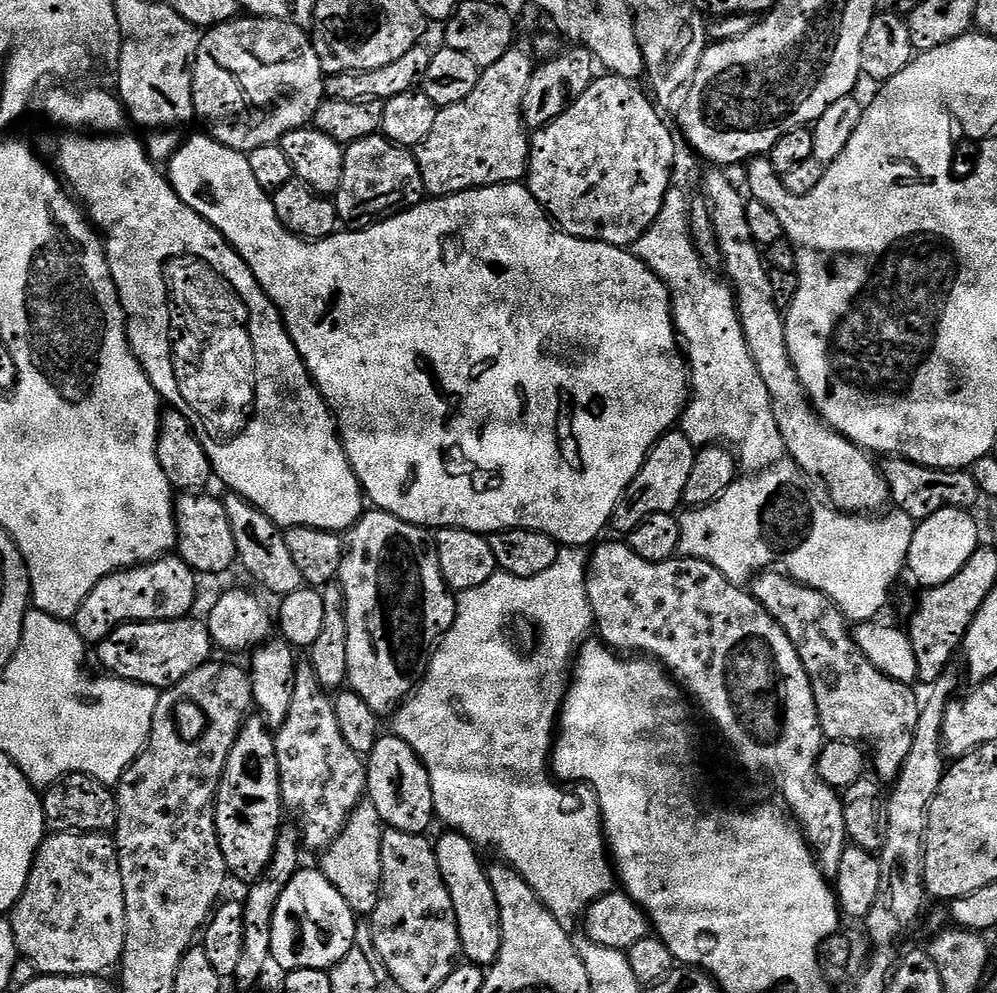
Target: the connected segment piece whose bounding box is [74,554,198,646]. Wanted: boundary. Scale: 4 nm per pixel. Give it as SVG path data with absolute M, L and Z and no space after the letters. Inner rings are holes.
M165 554L149 564L138 564L134 568L121 568L118 572L111 572L109 576L102 578L102 582L98 582L98 586L94 586L94 590L90 590L90 594L77 610L74 617L77 634L86 645L95 646L123 624L137 624L139 620L183 620L196 604L196 580L197 573L176 554Z

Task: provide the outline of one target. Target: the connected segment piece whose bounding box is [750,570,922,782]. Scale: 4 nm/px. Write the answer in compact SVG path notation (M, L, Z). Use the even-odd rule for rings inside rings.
M779 570L760 573L751 581L750 591L753 598L771 614L774 622L782 626L794 650L798 650L798 658L802 658L802 666L812 683L814 702L825 737L832 742L851 742L857 746L867 746L870 749L871 767L872 764L876 767L875 775L881 781L895 781L900 774L900 768L906 762L906 754L910 754L910 746L914 746L914 730L918 726L922 707L922 700L916 697L917 689L882 674L865 658L850 635L849 621L840 613L840 607L830 598L826 598L824 592L814 590L808 584L800 584Z

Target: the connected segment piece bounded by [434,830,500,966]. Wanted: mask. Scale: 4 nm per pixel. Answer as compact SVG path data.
M445 831L445 836L435 841L434 847L438 858L438 870L442 870L442 878L446 882L446 890L450 890L450 902L454 902L454 914L458 922L460 935L460 951L463 959L469 964L490 966L500 953L500 925L497 913L494 911L492 887L488 881L485 861L480 861L481 853L477 845L468 840L461 832Z

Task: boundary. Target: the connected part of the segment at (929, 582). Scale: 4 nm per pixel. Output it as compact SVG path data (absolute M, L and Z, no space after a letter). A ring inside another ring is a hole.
M944 507L937 514L917 523L907 552L906 568L916 578L919 587L937 588L944 585L965 568L966 562L981 547L980 528L972 514L965 508Z

